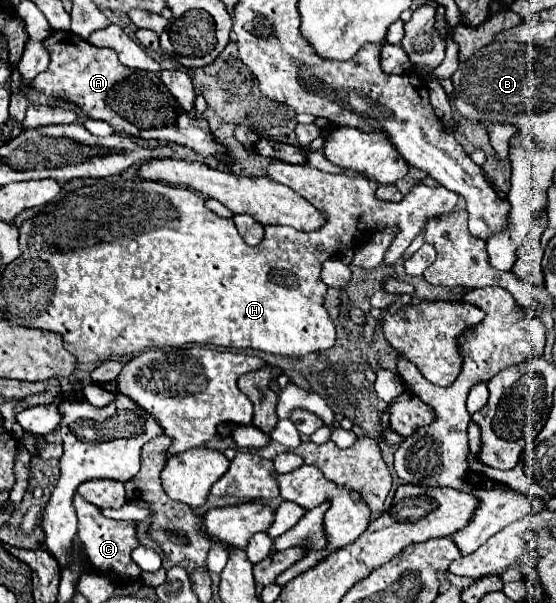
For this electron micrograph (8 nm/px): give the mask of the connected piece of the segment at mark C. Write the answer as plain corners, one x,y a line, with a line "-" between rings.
75,496
73,508
77,512
77,534
87,548
87,564
91,570
111,572
119,578
135,580
141,576
141,568
131,560
131,552
139,546
135,538
135,524
133,522
115,522
105,518
97,506
89,504
81,496

